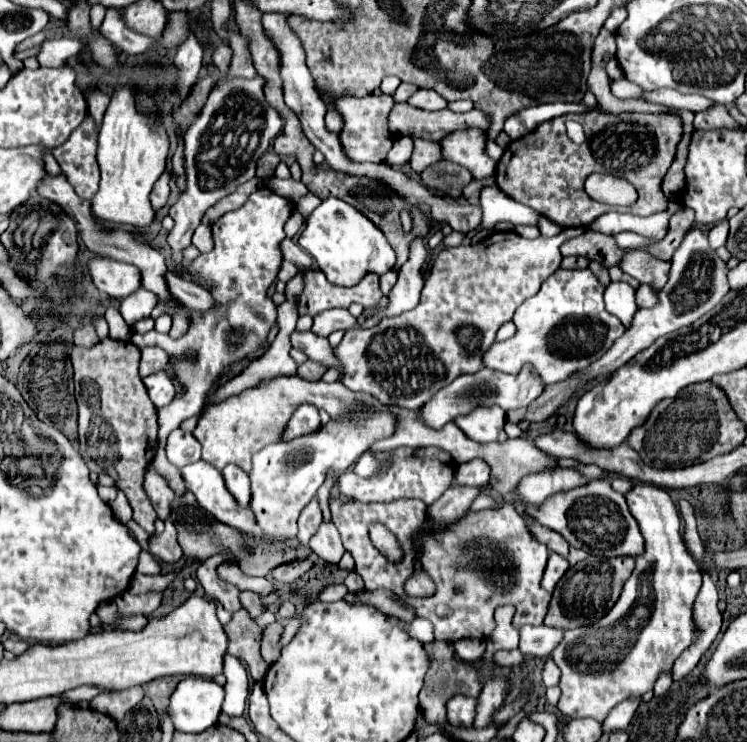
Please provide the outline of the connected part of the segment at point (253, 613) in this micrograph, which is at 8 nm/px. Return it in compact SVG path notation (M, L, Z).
M244 591L244 593L240 593L240 601L242 601L244 609L250 613L250 619L252 621L256 621L266 611L266 607L264 607L264 603L262 603L262 599L260 599L258 593Z

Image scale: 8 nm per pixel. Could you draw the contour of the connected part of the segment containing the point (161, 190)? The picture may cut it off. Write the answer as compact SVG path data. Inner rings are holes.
M164 171L164 173L160 175L160 179L156 181L156 185L154 185L154 189L152 189L152 193L150 193L150 201L152 201L154 211L158 211L160 207L164 207L164 205L166 205L166 201L168 201L168 195L170 195L168 181L170 181L170 173L168 173L168 171Z

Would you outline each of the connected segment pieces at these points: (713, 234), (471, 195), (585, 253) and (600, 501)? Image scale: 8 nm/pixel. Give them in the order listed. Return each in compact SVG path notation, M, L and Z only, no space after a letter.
M722 221L720 225L714 225L708 233L708 241L710 241L710 247L712 249L718 249L726 243L726 237L728 237L728 221Z
M494 175L486 177L486 179L472 179L470 183L464 187L462 196L469 202L474 203L474 205L480 205L480 191L484 187L490 187L494 185Z
M584 231L580 237L564 241L560 251L562 255L582 255L582 257L588 257L590 261L598 261L606 267L612 267L612 265L618 265L622 257L634 249L620 249L614 237L610 235Z
M592 479L586 485L570 491L550 495L542 505L526 509L540 525L560 533L572 547L586 549L596 557L640 557L644 553L644 539L638 521L632 517L622 493L614 491L608 479Z

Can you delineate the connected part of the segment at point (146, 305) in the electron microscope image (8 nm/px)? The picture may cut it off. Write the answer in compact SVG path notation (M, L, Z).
M138 289L130 297L124 297L120 301L118 311L122 313L122 319L126 321L126 325L132 327L136 321L150 317L152 309L154 309L154 297L150 297L150 293L146 293L146 289Z

